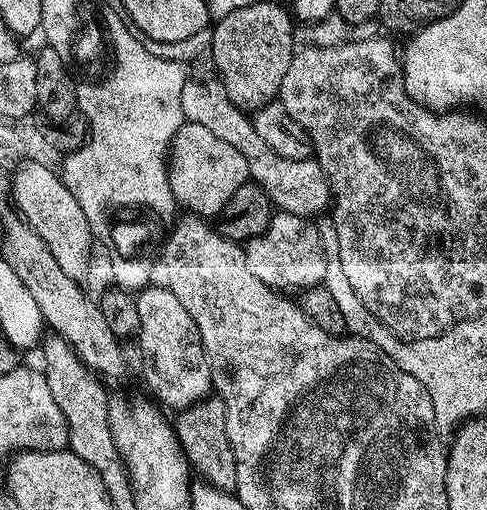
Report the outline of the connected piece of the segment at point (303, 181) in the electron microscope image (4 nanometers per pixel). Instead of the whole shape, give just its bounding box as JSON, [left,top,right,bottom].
[180,80,331,219]

